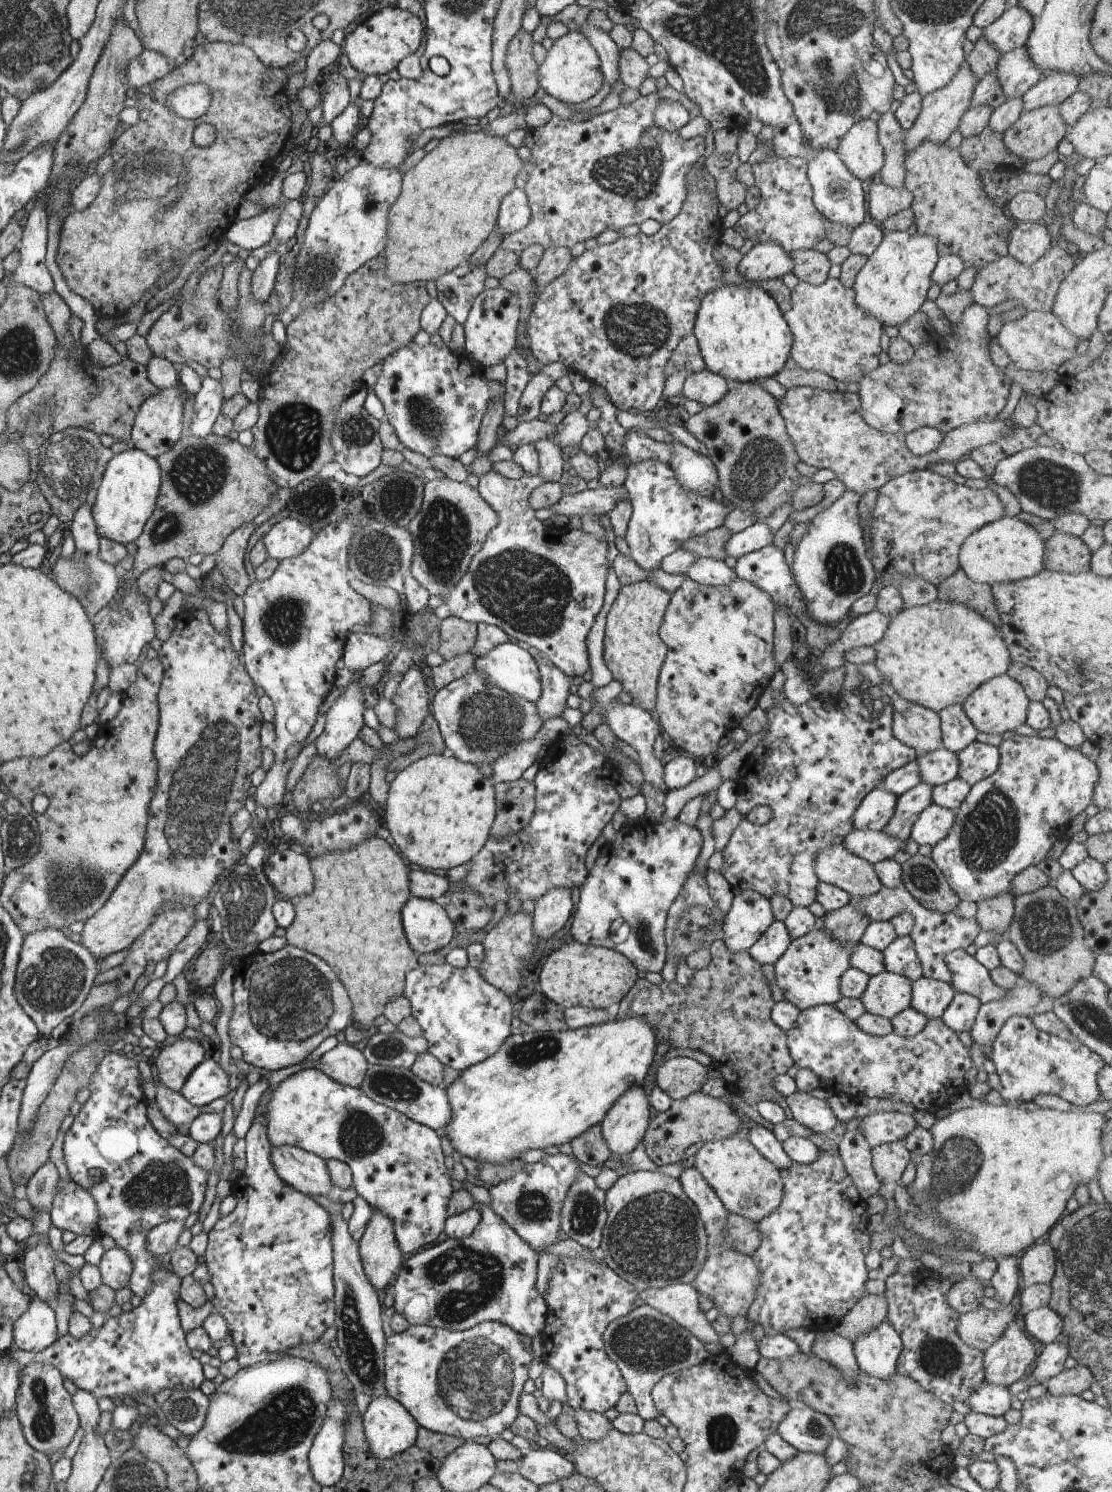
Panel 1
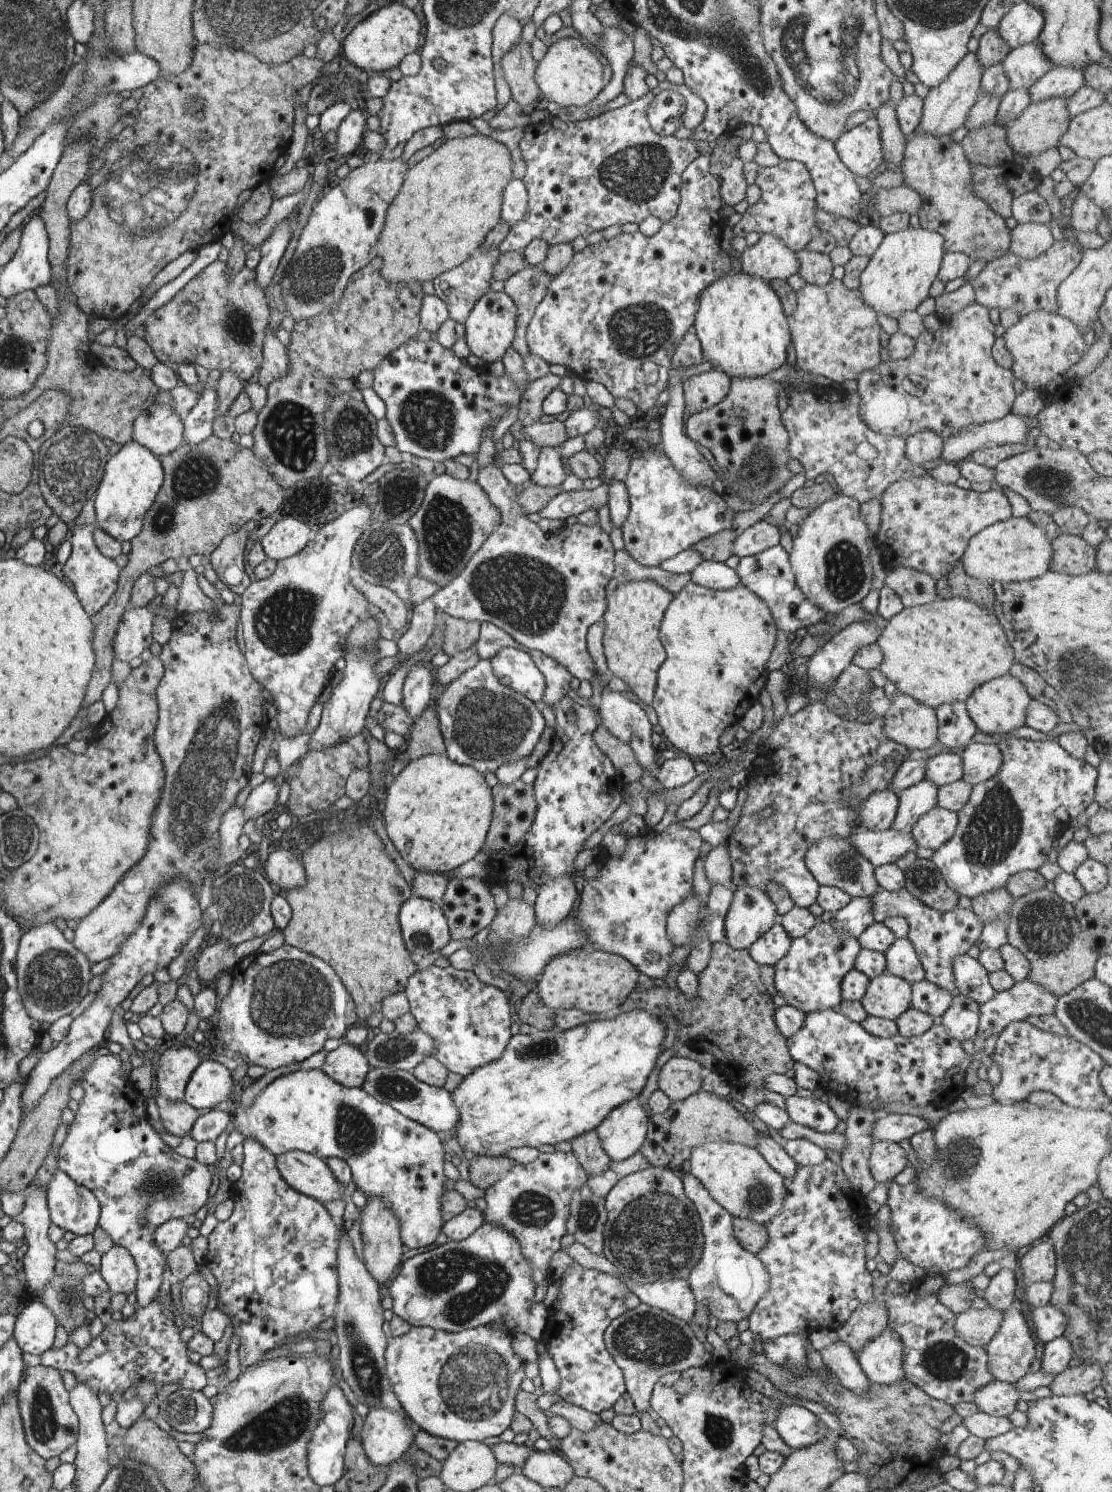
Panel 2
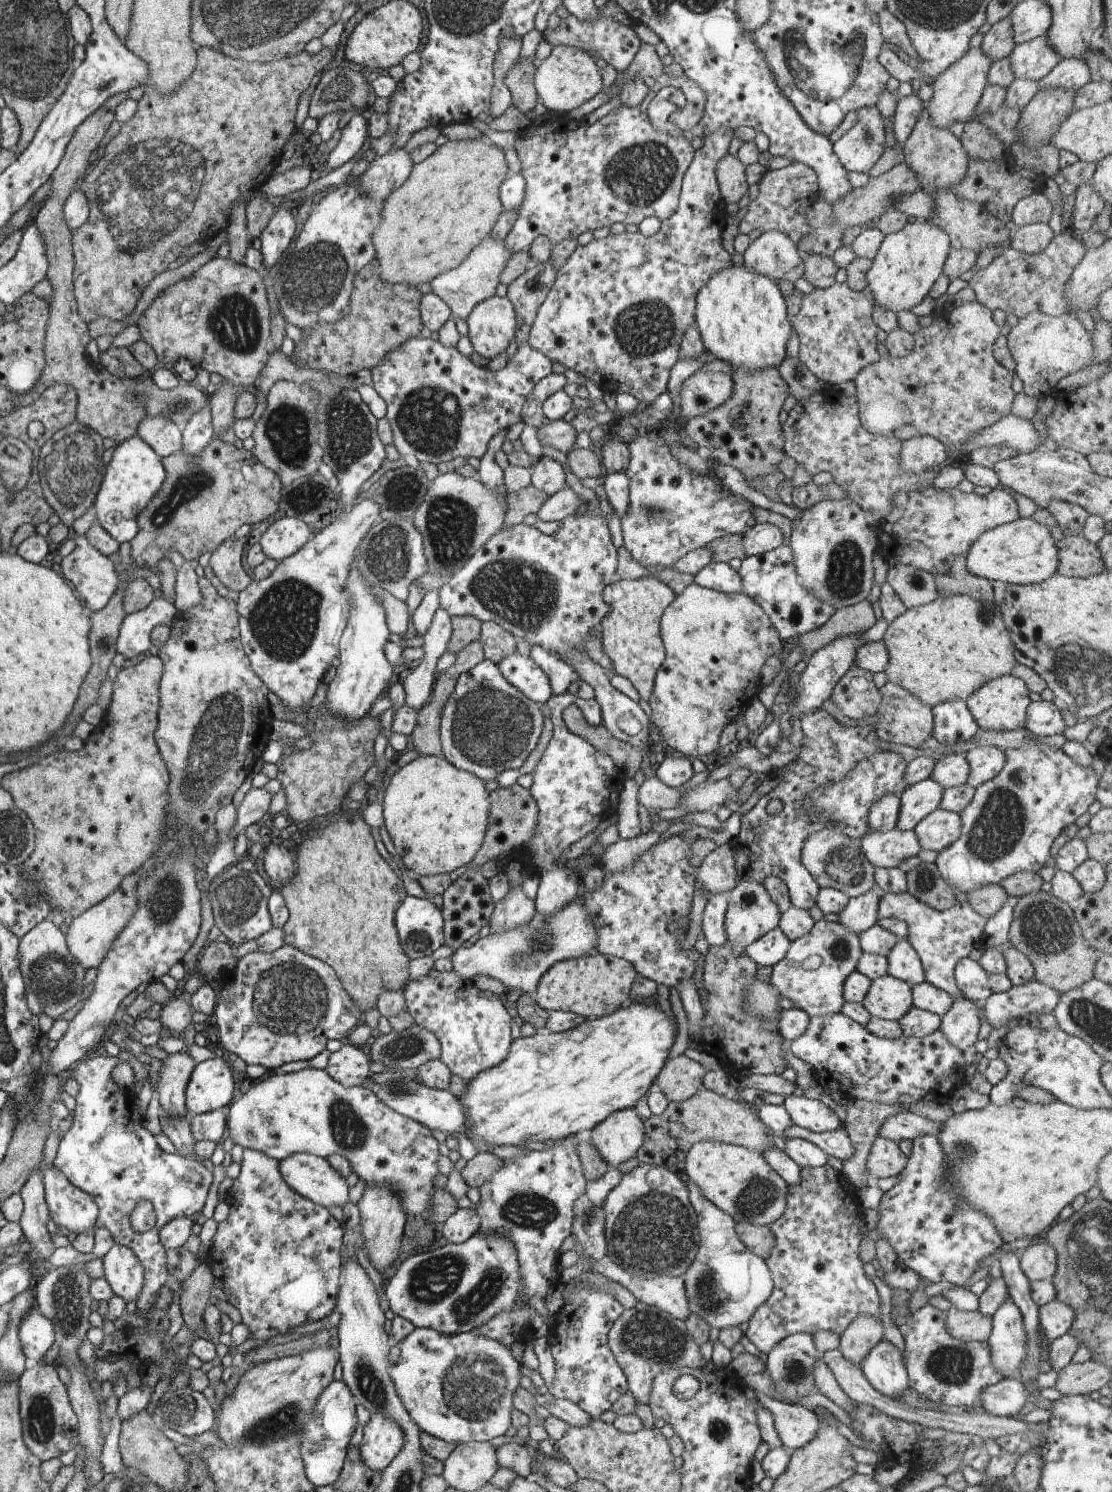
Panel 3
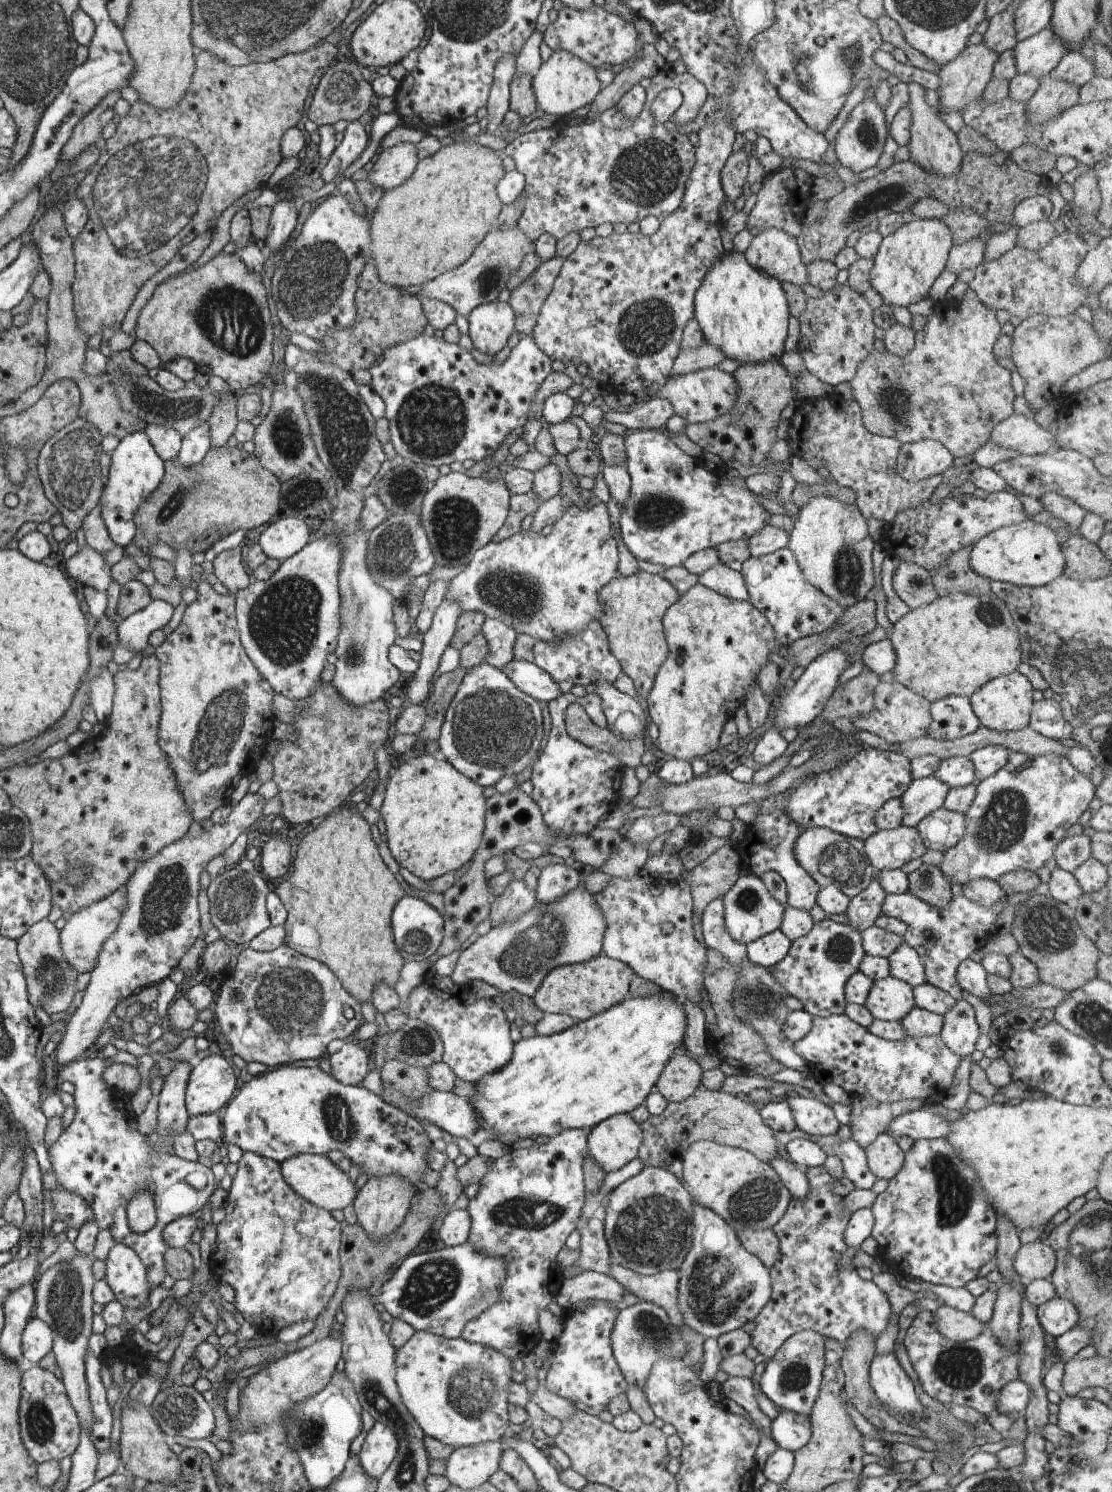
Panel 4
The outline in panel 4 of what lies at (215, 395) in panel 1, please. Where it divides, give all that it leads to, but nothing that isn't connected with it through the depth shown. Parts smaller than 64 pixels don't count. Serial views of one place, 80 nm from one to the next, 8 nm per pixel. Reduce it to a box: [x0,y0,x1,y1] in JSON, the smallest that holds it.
[176,422,210,468]

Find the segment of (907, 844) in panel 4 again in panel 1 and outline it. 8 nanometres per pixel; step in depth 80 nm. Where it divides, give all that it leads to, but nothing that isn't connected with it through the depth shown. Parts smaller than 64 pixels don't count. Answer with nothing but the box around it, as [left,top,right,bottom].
[842,829,906,865]

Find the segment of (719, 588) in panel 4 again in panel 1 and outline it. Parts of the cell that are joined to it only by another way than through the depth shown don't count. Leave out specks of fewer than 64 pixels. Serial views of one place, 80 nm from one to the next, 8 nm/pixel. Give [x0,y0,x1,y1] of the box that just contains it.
[687,557,737,586]

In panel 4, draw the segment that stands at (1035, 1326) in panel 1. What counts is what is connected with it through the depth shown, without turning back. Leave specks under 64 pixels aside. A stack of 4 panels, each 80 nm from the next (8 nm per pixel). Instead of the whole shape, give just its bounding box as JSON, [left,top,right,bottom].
[1037,1297,1079,1339]

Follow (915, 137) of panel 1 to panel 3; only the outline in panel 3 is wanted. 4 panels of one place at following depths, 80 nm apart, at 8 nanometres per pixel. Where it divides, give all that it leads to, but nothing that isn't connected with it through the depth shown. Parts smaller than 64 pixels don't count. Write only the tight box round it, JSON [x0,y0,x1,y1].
[926,48,992,129]

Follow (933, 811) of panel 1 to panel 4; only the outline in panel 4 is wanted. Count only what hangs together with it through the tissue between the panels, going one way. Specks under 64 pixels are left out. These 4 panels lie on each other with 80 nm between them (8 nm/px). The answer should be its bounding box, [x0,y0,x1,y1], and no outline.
[917,807,966,853]

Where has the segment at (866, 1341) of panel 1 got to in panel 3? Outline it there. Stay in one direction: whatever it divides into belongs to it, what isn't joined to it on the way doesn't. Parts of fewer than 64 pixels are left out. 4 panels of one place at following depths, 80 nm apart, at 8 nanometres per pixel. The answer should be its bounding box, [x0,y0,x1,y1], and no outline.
[862,1340,910,1401]

